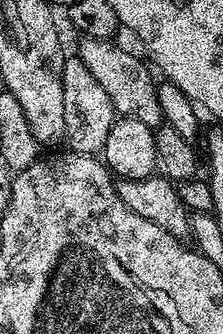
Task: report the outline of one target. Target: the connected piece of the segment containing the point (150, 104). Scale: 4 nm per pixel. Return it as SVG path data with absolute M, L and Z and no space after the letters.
M81 37L79 43L81 46L75 49L76 56L80 57L87 71L95 75L103 91L107 91L107 99L111 99L114 114L139 119L139 123L147 123L147 127L156 130L162 124L163 118L157 98L157 85L149 78L150 66L144 60L141 62L135 54L113 45L117 43L112 40L100 41L94 37Z

